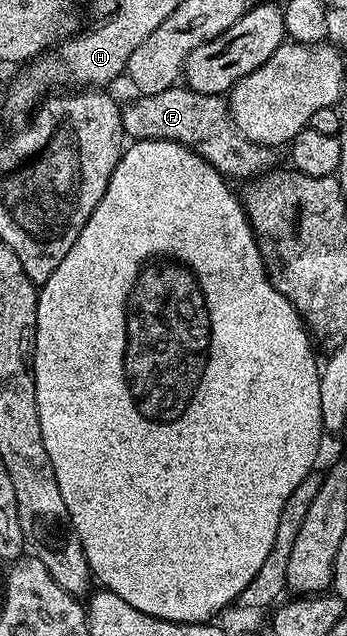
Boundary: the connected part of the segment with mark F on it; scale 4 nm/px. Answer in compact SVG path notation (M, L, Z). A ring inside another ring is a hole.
M175 84L159 94L143 94L135 99L135 102L121 107L122 128L127 139L179 142L189 150L195 150L230 180L249 180L271 165L271 151L248 140L234 127L227 99L223 95L198 94L185 85Z

